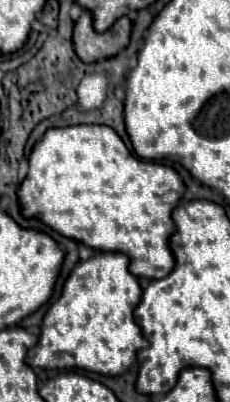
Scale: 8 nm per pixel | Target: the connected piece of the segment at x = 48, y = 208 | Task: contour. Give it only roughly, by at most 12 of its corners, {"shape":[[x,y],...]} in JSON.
{"shape":[[108,125],[48,129],[24,217],[136,277],[174,269],[176,169]]}

